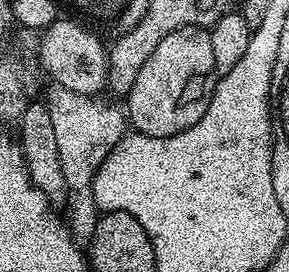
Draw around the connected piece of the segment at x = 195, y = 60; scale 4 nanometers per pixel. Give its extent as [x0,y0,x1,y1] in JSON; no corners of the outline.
[125,25,216,137]

